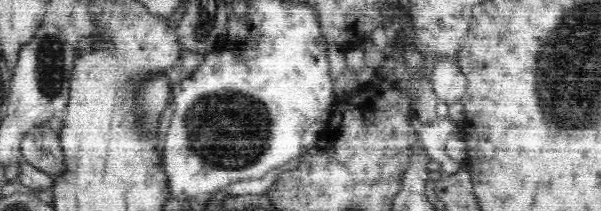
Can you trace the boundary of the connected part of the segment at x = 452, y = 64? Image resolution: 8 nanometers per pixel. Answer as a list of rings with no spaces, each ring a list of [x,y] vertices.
[[[458,58],[435,62],[433,89],[439,102],[449,106],[460,102],[467,83],[467,78],[460,71]]]

